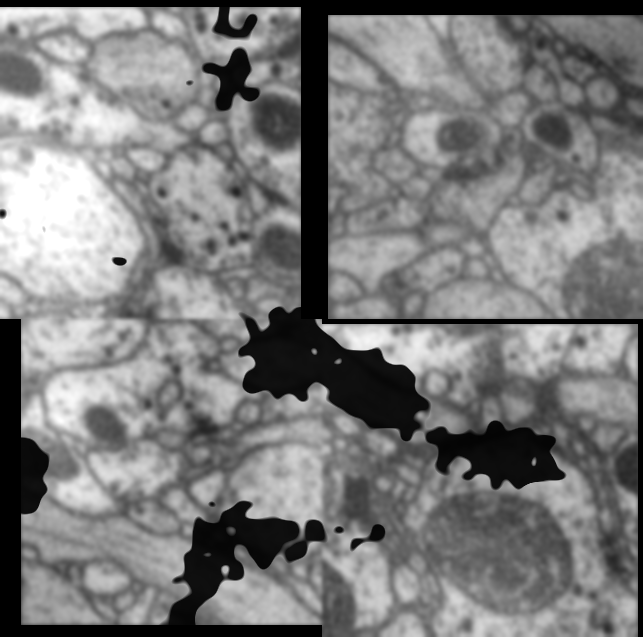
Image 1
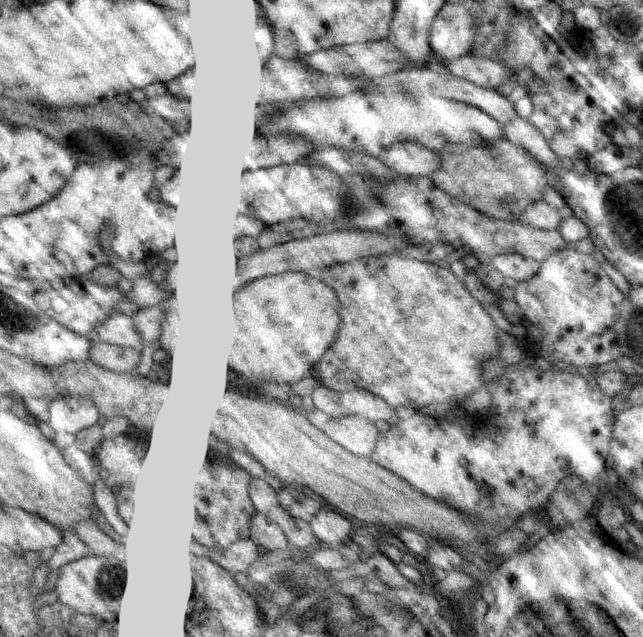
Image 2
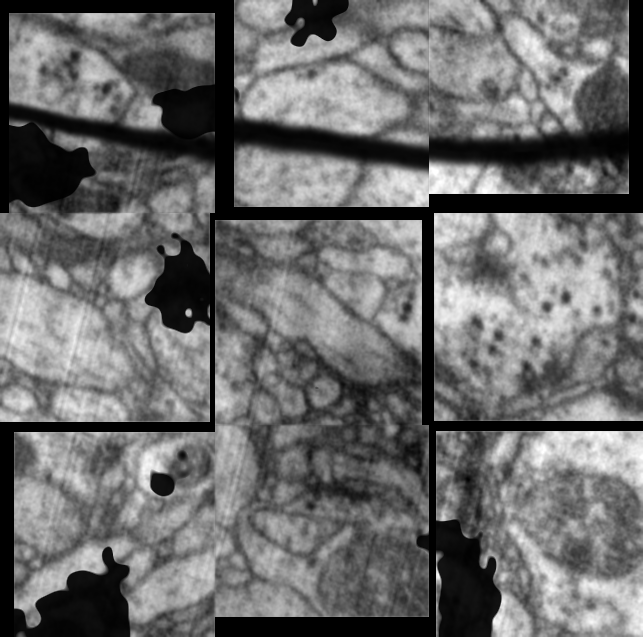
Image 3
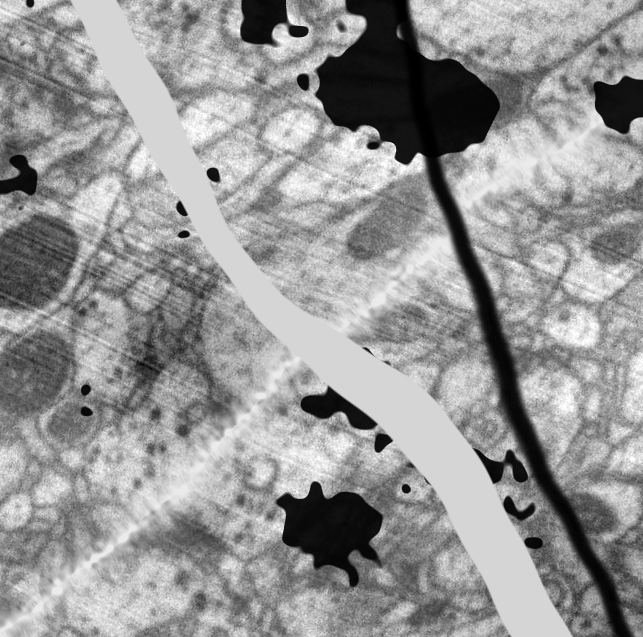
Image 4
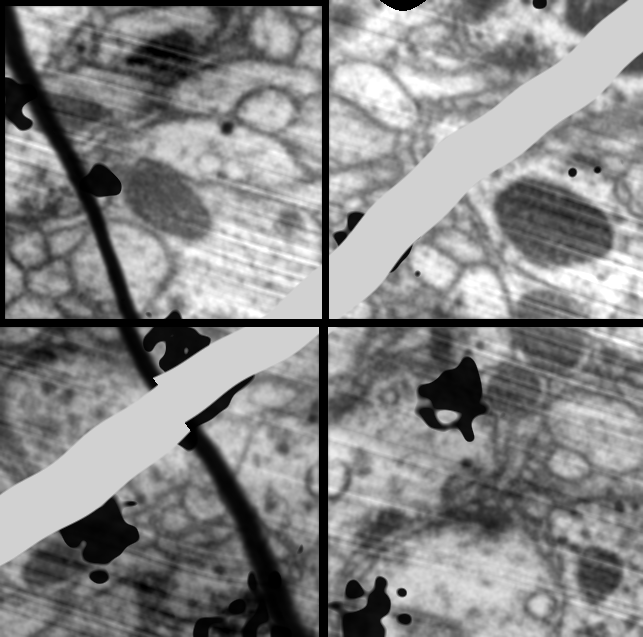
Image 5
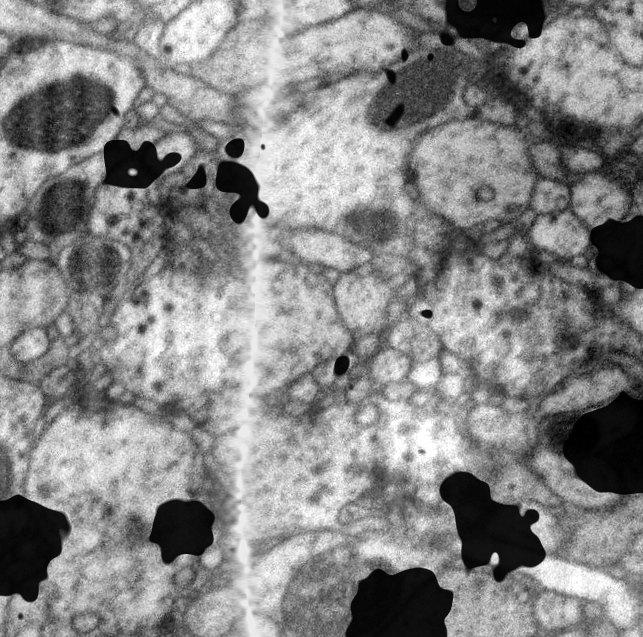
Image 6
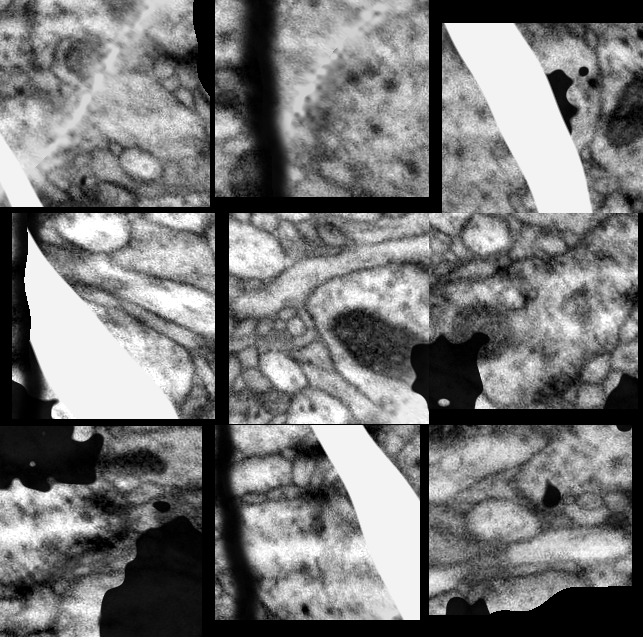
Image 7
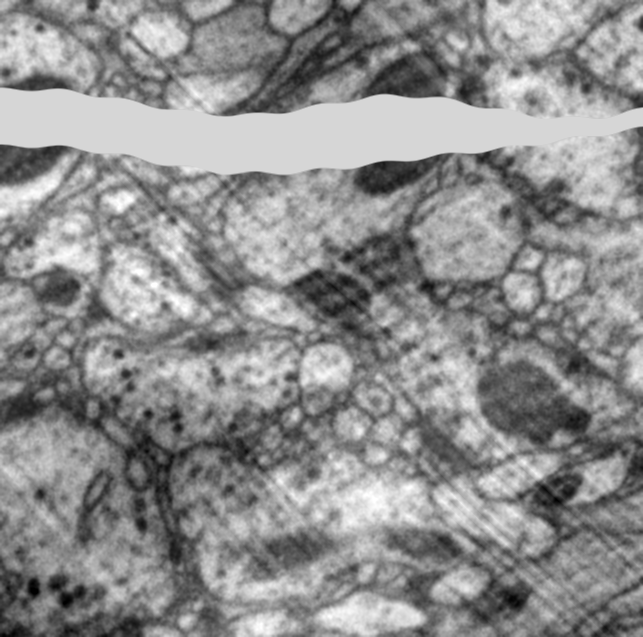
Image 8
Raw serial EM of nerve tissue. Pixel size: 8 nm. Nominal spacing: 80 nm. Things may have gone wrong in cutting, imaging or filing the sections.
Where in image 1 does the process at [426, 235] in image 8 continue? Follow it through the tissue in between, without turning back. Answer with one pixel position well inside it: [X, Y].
[288, 501]

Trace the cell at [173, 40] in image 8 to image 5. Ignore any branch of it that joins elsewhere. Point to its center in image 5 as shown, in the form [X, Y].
[370, 86]

